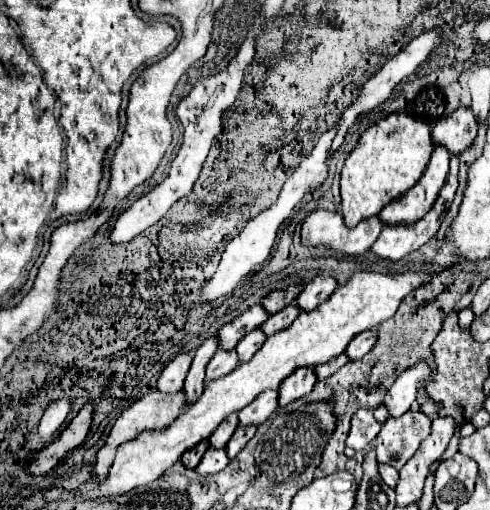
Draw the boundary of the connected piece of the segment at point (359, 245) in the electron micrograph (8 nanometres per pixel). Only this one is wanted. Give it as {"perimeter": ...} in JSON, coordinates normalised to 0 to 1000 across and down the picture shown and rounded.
{"perimeter":[[[645,410],[616,437],[616,476],[665,480],[702,500],[739,500],[771,469],[780,445],[771,422],[751,425],[727,445],[710,445],[694,414]]]}

